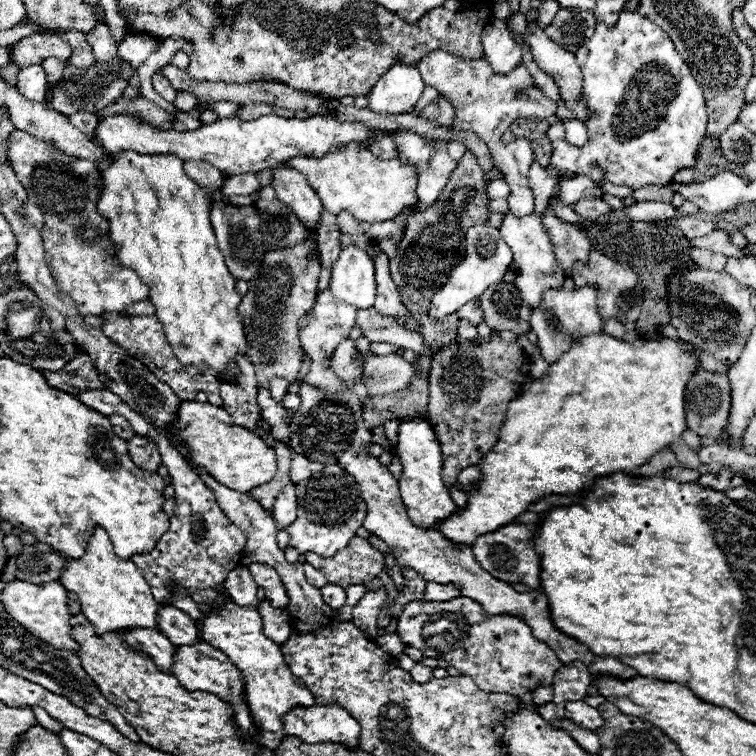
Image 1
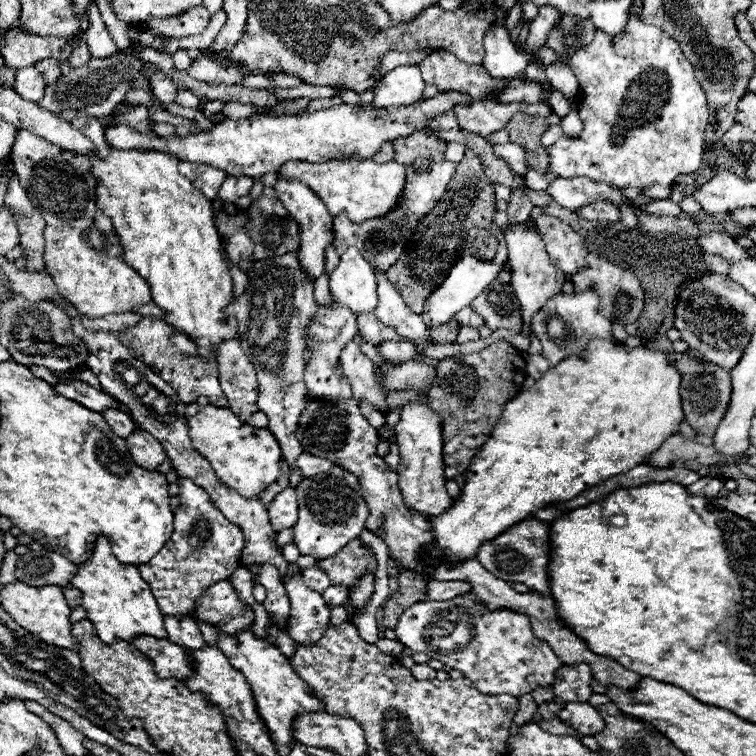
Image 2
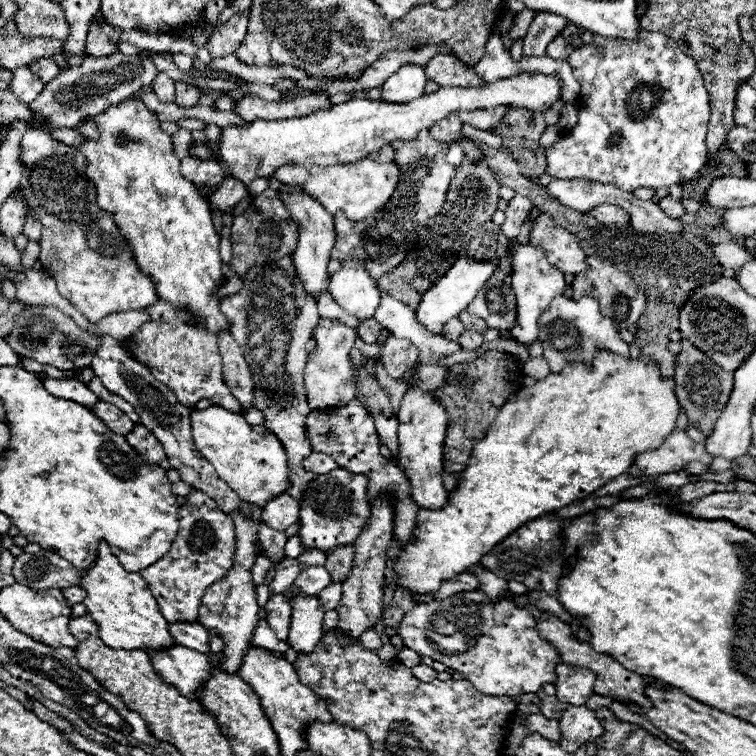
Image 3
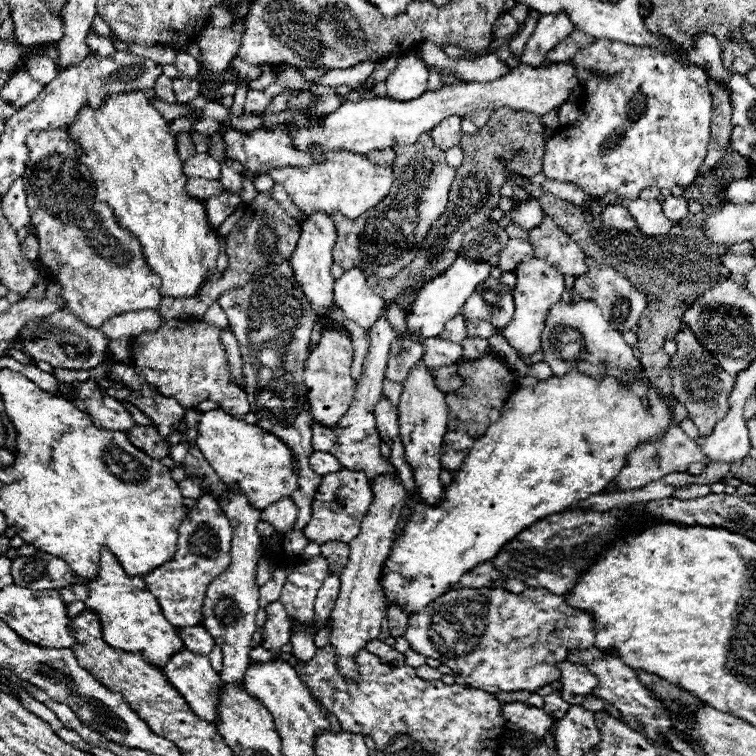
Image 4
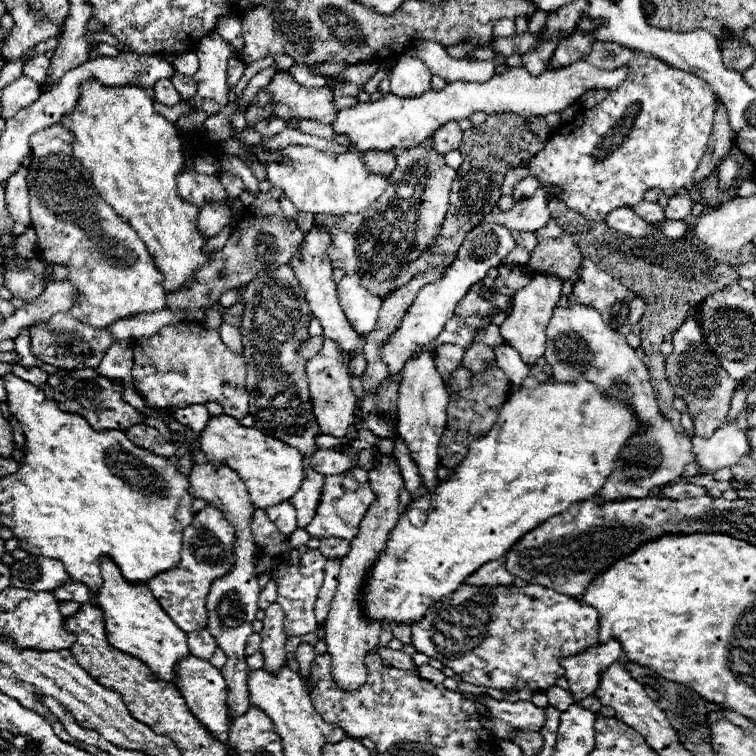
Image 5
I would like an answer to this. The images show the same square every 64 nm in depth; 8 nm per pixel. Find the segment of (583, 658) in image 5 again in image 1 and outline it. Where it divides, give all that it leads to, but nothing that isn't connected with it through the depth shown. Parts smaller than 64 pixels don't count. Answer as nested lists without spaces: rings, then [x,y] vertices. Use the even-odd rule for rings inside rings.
[[[570,662],[570,664],[564,664],[558,672],[556,672],[556,676],[554,676],[554,682],[552,682],[552,688],[554,688],[554,704],[562,704],[562,702],[568,702],[568,700],[584,700],[588,694],[586,694],[586,690],[588,690],[588,686],[590,686],[590,672],[588,672],[588,668],[586,668],[586,664],[582,664],[582,662]]]

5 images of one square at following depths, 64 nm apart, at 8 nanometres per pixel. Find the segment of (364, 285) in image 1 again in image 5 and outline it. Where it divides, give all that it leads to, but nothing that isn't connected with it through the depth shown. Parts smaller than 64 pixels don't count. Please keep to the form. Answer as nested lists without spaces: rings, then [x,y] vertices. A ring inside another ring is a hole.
[[[344,276],[338,282],[338,300],[340,306],[348,318],[348,322],[352,324],[352,328],[360,334],[368,334],[372,332],[372,328],[376,326],[380,308],[382,308],[382,298],[374,296],[370,290],[366,290],[360,282],[360,276]]]

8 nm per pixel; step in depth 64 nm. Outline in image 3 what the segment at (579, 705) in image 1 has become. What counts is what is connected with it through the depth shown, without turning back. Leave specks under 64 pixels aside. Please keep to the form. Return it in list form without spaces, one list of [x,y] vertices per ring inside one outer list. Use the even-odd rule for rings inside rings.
[[[568,706],[560,716],[560,730],[564,750],[574,750],[578,744],[596,740],[604,732],[596,712],[586,706]]]

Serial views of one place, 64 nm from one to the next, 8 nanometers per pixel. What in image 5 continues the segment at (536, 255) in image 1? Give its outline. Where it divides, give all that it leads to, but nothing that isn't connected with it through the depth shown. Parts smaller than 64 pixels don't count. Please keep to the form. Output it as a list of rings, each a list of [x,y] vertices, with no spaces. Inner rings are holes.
[[[534,272],[534,278],[514,296],[514,308],[510,318],[500,326],[502,338],[520,352],[522,360],[532,366],[540,356],[544,356],[546,350],[546,326],[552,318],[552,312],[562,296],[562,280],[554,274]]]

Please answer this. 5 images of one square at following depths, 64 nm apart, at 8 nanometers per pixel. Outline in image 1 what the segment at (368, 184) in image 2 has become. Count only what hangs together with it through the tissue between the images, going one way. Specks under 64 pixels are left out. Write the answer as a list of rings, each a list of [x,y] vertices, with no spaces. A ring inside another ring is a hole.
[[[348,144],[344,148],[330,150],[328,156],[312,158],[298,156],[290,160],[308,184],[314,188],[322,206],[328,212],[340,214],[348,210],[358,222],[384,222],[396,218],[406,206],[416,208],[416,168],[396,160],[380,160],[368,148],[360,144]]]

